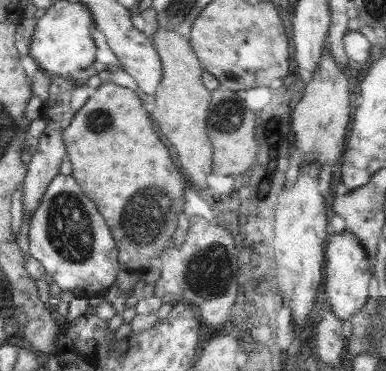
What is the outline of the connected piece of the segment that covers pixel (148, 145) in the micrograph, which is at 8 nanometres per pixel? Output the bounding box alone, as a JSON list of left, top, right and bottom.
[63,81,185,273]

